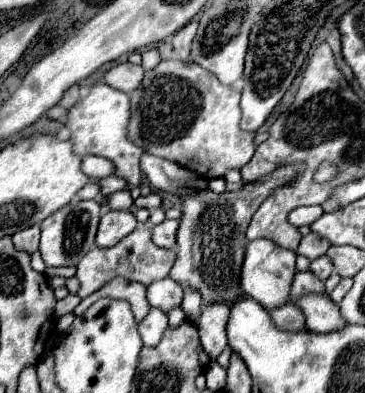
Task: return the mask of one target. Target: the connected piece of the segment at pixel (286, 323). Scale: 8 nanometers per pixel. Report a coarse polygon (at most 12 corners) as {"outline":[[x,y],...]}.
{"outline":[[293,304],[273,308],[279,330],[305,330],[301,310]]}

